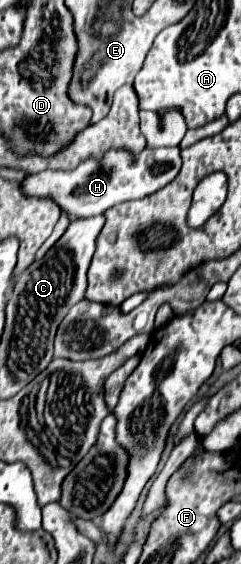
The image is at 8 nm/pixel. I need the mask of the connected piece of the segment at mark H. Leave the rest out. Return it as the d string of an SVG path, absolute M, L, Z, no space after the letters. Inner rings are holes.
M179 146L159 150L145 148L139 156L131 156L127 150L109 150L103 160L97 162L89 158L71 172L45 170L39 174L31 174L21 182L21 192L29 198L53 200L67 214L77 214L81 218L97 216L115 204L143 198L169 184L179 172L179 152Z

